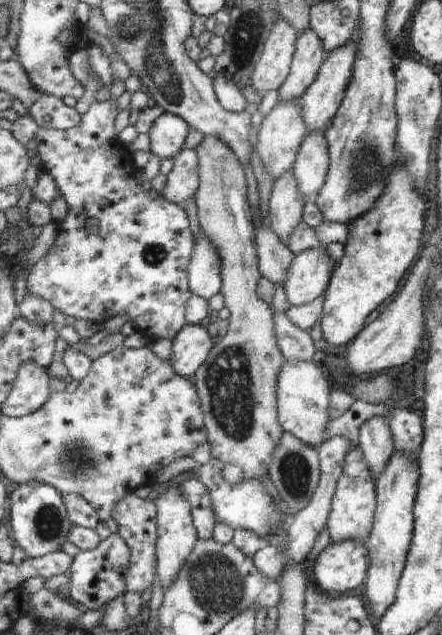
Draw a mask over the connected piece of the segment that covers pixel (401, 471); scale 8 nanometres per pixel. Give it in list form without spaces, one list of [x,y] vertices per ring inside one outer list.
[[[395,450],[390,455],[384,471],[377,477],[378,507],[373,531],[368,537],[369,571],[365,592],[370,609],[377,619],[382,619],[390,605],[396,603],[402,569],[405,569],[404,565],[408,563],[410,545],[413,541],[412,507],[416,504],[419,480],[419,461],[410,461]]]

